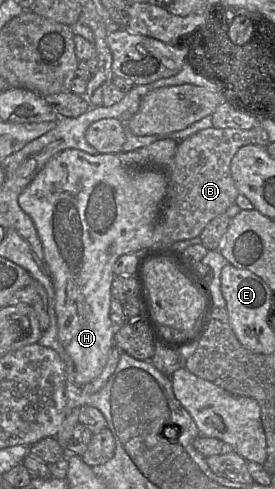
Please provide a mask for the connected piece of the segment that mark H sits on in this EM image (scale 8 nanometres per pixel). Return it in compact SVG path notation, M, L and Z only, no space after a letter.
M159 139L145 147L120 153L89 154L66 149L52 157L18 197L21 209L30 216L41 240L44 259L53 277L58 339L75 367L79 386L96 379L103 371L114 345L116 326L110 318L113 265L122 255L137 253L153 244L153 233L166 197L166 169L178 147L177 141Z

